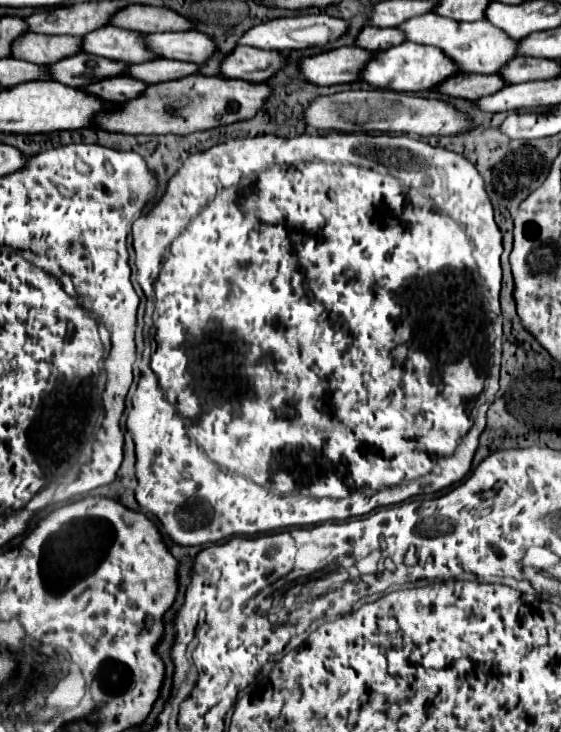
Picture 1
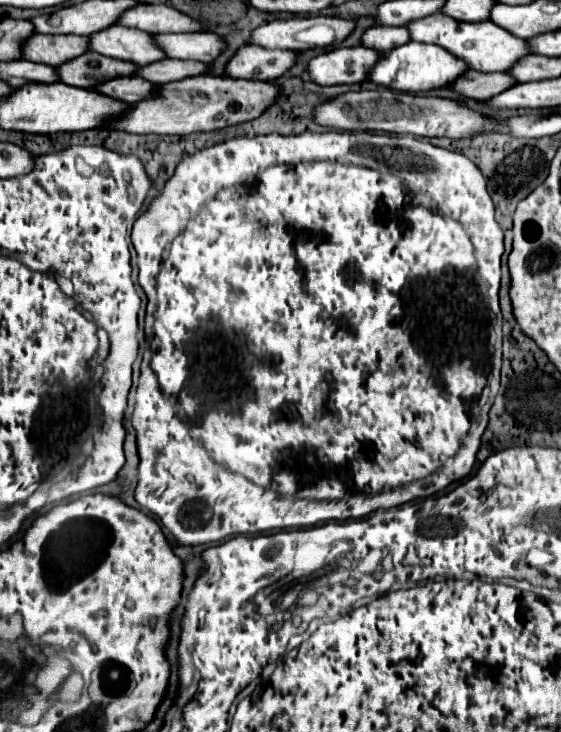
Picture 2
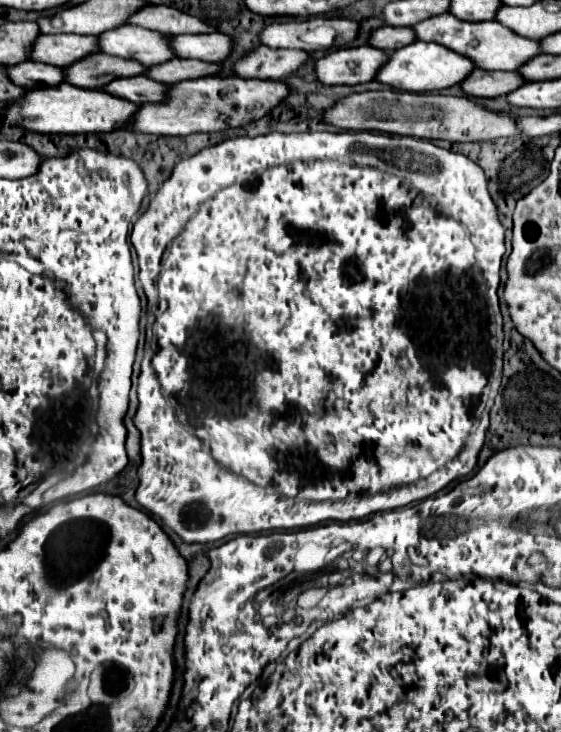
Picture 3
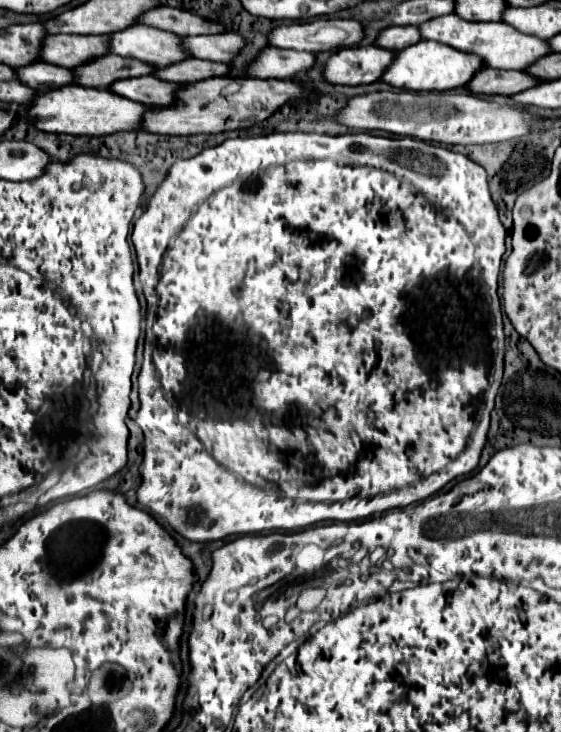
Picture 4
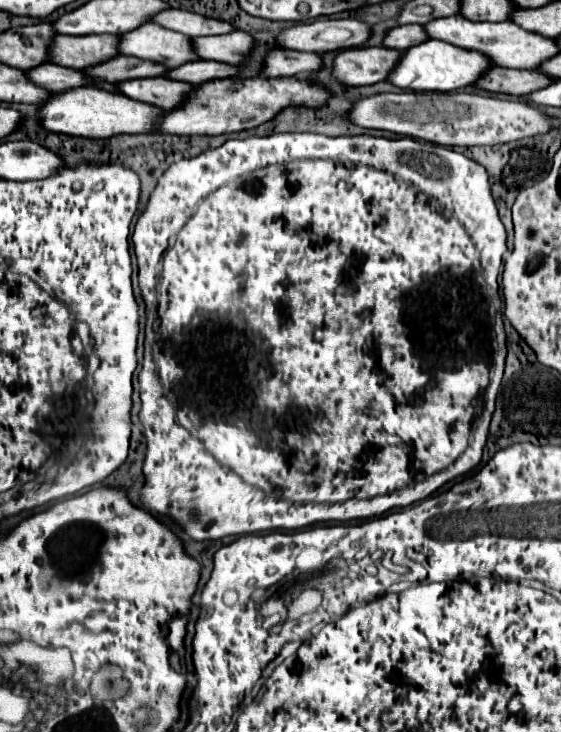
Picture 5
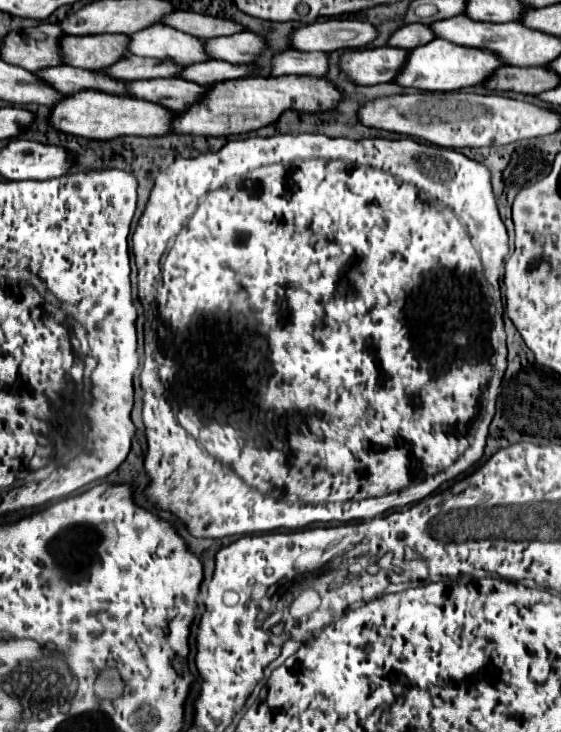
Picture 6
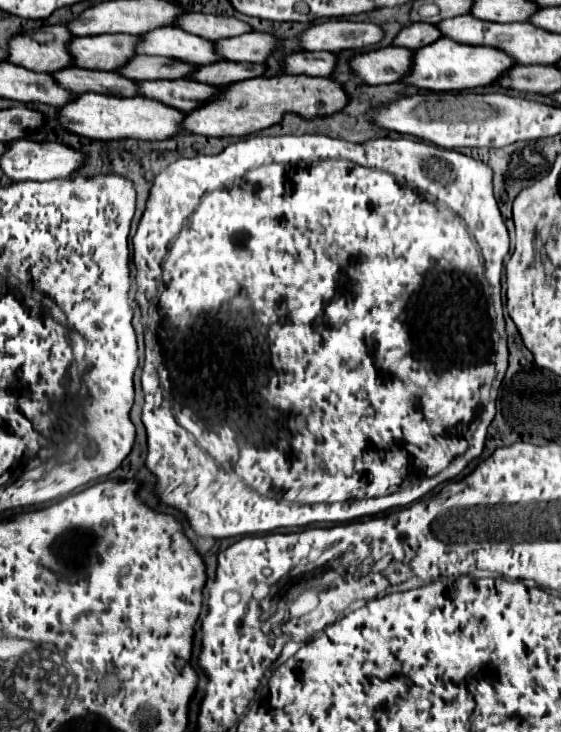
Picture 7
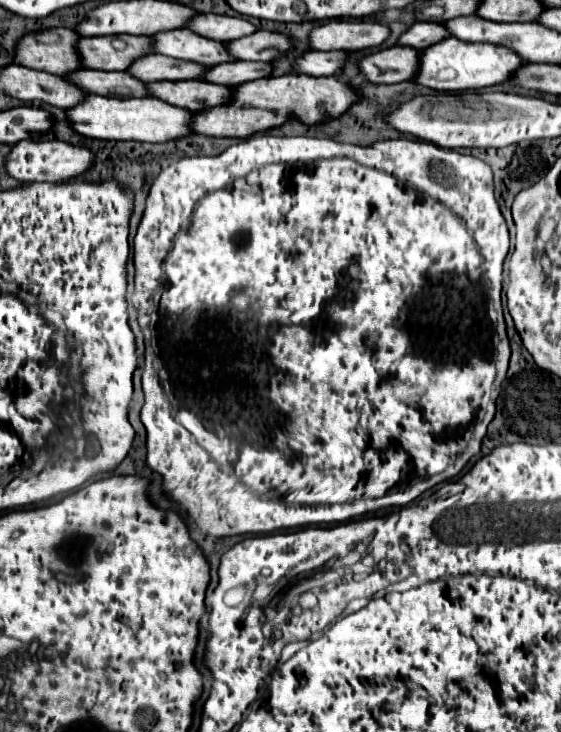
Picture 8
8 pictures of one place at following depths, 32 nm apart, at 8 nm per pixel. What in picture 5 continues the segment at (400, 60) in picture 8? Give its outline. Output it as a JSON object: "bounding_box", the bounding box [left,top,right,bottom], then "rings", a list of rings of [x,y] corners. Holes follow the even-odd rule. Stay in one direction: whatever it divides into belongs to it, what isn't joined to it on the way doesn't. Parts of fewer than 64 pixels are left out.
{"bounding_box":[334,48,402,86],"rings":[[[350,48],[336,56],[334,76],[350,86],[364,86],[388,80],[402,52],[392,48]]]}

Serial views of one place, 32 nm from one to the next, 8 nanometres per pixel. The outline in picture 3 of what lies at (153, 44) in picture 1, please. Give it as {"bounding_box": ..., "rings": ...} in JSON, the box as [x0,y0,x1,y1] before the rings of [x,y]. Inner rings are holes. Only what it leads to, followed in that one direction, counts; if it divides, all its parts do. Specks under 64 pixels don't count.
{"bounding_box":[172,34,236,62],"rings":[[[182,34],[172,38],[172,48],[180,58],[198,58],[204,62],[222,62],[230,56],[236,40],[228,34]]]}

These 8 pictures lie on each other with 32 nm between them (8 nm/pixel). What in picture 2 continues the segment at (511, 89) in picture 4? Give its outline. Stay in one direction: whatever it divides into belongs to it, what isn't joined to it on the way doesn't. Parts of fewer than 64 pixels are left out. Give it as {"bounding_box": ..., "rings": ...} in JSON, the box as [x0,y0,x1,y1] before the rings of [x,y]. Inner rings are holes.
{"bounding_box":[450,70,516,100],"rings":[[[468,70],[450,88],[454,88],[464,98],[488,100],[492,96],[498,96],[498,94],[506,92],[514,84],[516,84],[516,80],[508,72],[490,72],[490,74],[486,74],[486,72]]]}

